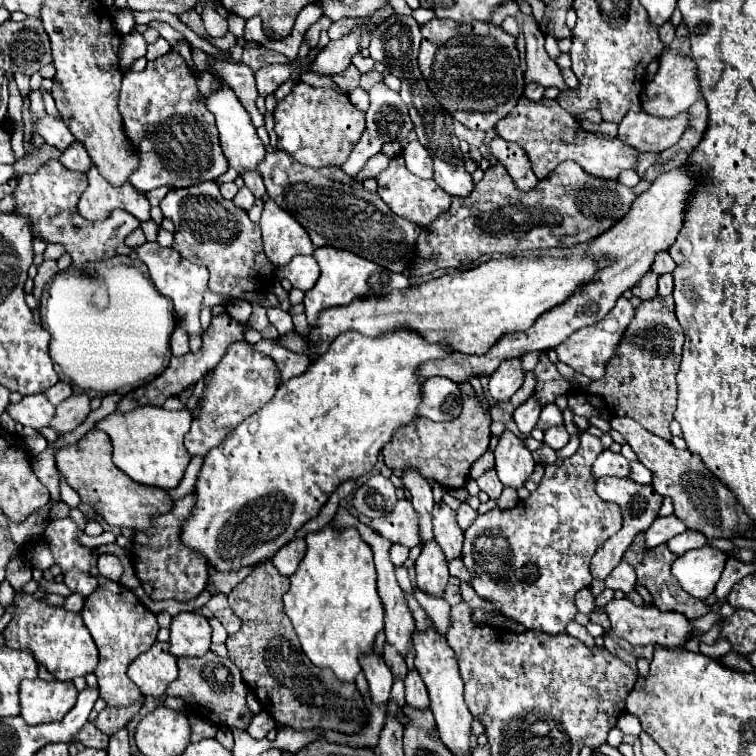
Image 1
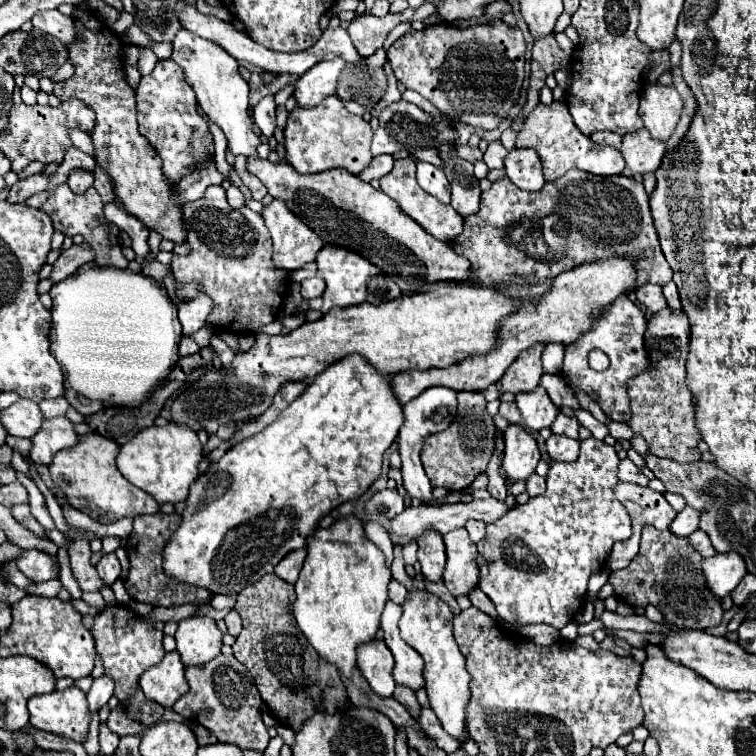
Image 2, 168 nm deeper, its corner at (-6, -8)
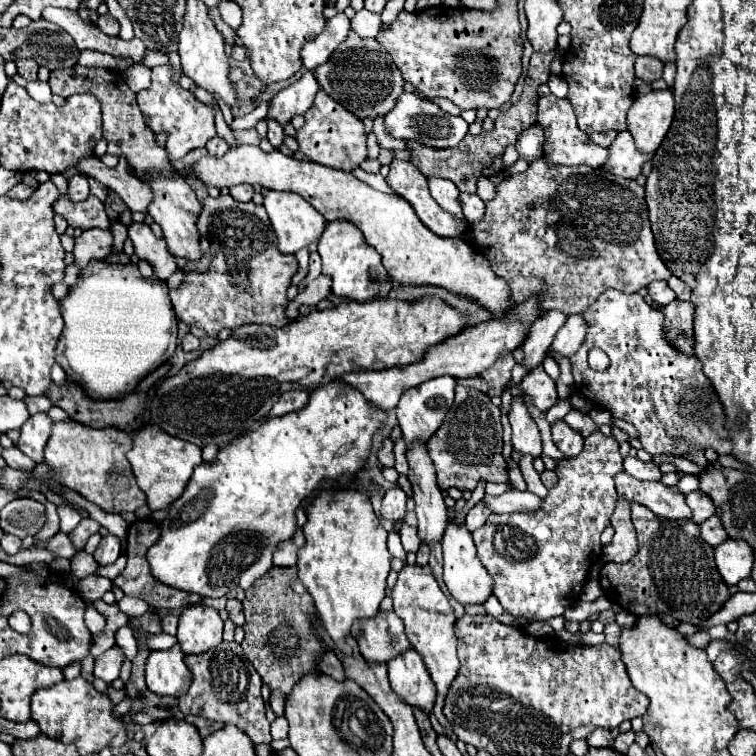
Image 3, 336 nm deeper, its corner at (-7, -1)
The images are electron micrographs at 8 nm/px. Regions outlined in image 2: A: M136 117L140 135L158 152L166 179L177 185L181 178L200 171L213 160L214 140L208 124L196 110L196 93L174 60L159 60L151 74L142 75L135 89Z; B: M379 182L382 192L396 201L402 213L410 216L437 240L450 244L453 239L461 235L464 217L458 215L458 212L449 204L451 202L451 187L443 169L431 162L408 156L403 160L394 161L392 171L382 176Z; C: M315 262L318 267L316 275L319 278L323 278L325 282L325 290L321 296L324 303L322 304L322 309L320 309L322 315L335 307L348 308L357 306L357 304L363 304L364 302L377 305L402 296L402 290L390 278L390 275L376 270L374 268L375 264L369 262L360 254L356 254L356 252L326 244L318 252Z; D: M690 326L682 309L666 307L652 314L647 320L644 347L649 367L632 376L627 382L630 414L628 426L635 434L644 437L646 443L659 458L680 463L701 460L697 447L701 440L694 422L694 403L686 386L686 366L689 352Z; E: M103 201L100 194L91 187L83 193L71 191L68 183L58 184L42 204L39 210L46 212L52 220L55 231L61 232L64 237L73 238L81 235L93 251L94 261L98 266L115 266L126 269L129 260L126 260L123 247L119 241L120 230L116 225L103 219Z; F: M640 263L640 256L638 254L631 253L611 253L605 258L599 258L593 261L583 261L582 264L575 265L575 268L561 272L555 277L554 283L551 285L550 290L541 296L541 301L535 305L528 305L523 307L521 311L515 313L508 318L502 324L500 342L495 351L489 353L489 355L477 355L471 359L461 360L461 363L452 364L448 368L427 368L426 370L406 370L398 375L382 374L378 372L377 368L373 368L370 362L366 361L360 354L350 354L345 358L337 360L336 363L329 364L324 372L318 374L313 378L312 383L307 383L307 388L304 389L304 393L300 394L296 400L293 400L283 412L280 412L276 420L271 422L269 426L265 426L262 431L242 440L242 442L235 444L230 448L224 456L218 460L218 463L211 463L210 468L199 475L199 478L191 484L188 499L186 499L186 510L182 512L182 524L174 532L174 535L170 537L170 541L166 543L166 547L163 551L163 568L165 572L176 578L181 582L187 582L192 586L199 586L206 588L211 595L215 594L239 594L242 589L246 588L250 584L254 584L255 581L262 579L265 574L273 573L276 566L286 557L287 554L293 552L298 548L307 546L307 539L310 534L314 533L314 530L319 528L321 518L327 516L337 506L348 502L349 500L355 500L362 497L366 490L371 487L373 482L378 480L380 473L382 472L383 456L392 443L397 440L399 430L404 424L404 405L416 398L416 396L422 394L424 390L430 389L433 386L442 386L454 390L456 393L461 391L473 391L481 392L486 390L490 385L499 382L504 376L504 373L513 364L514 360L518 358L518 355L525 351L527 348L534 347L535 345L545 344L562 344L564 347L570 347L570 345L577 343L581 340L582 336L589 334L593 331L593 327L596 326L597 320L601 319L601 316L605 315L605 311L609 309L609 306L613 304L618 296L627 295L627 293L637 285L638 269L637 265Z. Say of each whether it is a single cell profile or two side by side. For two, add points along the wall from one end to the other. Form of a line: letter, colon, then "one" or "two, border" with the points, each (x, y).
A: one
B: two, border (417, 160), (415, 162), (415, 178), (417, 183), (432, 195), (448, 203)
C: one
D: one
E: one
F: two, border (394, 375), (392, 381), (393, 393), (403, 405)

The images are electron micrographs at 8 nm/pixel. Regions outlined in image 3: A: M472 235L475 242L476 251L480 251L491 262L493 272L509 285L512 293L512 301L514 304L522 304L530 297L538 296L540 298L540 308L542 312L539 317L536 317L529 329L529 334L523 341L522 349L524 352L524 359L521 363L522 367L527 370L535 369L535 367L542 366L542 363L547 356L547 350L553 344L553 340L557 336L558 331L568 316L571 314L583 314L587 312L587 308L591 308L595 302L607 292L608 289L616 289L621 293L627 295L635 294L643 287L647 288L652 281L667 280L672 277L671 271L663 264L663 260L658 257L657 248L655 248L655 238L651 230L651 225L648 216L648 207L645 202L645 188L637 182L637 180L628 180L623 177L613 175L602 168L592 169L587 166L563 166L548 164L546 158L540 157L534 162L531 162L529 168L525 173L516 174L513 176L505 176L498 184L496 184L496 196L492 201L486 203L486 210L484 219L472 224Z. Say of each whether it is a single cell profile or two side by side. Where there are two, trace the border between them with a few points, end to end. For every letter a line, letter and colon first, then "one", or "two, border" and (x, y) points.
A: two, border (542, 312), (544, 310), (558, 309), (568, 315)

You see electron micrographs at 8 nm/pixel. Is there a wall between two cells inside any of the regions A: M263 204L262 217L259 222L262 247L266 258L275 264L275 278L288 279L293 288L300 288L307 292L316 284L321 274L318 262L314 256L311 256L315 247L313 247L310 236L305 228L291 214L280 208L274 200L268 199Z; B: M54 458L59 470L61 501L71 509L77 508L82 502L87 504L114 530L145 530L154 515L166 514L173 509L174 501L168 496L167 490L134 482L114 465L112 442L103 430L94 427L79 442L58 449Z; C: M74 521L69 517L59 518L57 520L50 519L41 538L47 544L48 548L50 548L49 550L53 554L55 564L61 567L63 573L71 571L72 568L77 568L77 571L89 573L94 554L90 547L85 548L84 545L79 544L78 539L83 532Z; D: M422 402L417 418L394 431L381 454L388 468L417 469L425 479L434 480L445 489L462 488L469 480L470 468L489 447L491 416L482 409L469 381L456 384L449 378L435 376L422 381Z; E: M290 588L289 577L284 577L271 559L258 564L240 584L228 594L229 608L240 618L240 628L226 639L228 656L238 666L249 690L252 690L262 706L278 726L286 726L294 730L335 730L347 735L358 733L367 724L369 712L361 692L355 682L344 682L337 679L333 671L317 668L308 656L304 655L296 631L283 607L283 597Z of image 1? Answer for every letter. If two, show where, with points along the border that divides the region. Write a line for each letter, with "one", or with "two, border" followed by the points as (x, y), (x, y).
A: two, border (310, 255), (298, 254), (287, 264), (275, 267)
B: two, border (59, 475), (79, 495), (82, 501)
C: one
D: two, border (459, 385), (461, 407), (459, 413), (453, 419), (434, 421), (423, 416), (417, 417)
E: one

